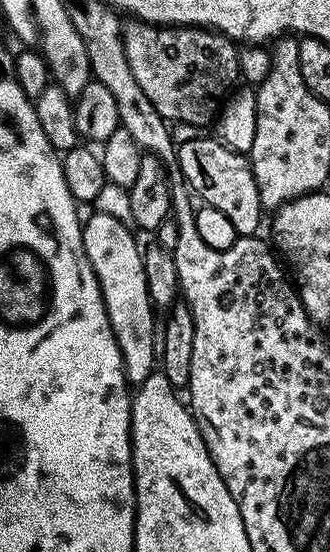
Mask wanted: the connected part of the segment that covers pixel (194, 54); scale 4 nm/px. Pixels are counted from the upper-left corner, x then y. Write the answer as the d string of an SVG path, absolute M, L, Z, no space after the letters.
M130 20L125 23L122 39L124 52L128 56L128 68L132 68L132 76L136 76L140 88L144 88L144 96L152 100L156 112L160 112L160 116L165 118L167 123L183 122L200 127L213 123L228 91L235 85L233 82L239 81L239 47L225 34L219 34L209 28L151 26L148 22Z

